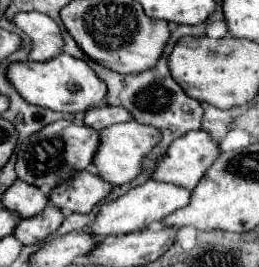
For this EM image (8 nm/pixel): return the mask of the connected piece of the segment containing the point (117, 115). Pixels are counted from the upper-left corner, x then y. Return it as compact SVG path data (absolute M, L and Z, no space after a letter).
M102 106L96 110L86 112L84 116L84 124L94 128L94 130L102 130L110 124L118 124L118 122L128 122L132 116L130 112L124 112L124 108L116 108L116 106Z

